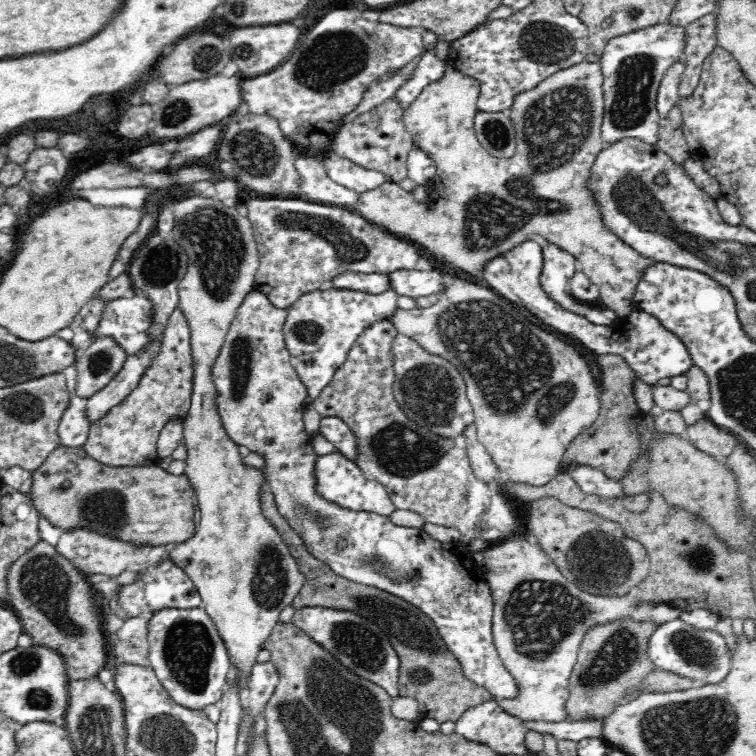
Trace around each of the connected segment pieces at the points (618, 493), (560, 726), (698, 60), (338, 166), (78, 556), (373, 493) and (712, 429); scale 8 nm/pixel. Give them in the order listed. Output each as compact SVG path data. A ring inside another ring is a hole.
M577 466L569 473L578 482L580 489L586 493L602 495L606 498L626 497L622 479L609 478L602 470Z
M574 720L574 721L522 721L526 730L534 730L540 734L552 734L556 741L571 740L578 742L584 738L598 738L602 736L600 720Z
M716 11L706 14L686 27L686 48L681 58L686 69L680 82L679 95L690 98L696 90L704 60L718 47Z
M333 150L321 154L327 175L338 184L359 193L376 188L387 181L386 175L377 170L366 169L348 158L338 156Z
M80 528L62 534L55 548L60 556L69 560L81 573L102 574L109 578L118 577L130 567L143 566L147 563L148 555L152 550L152 547L134 547L130 543L116 541L116 538Z
M333 452L318 457L318 464L314 464L312 471L314 471L314 481L316 481L314 492L320 498L340 508L356 512L372 512L382 516L389 516L396 509L382 484L366 479L354 461L347 459L342 452Z
M702 420L686 429L685 437L689 442L713 457L726 460L740 443L732 434L717 428L708 420Z

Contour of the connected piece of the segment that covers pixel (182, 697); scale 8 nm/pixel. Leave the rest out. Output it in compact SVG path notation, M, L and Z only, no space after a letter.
M203 606L154 612L148 622L146 638L149 666L178 706L204 711L220 702L233 668L232 660L216 623Z

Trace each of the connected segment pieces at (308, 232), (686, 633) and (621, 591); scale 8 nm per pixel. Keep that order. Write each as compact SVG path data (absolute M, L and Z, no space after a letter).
M276 196L248 200L246 204L259 261L253 288L264 291L277 307L287 309L301 294L330 289L330 279L340 272L388 274L400 269L414 270L421 257L416 245L366 221L352 208Z
M682 619L660 624L649 638L648 656L655 667L665 670L688 681L706 682L706 685L718 685L727 677L732 668L733 653L726 638L716 629L700 629Z
M550 496L536 499L528 507L528 527L537 543L580 590L594 596L625 596L648 576L650 561L646 548L630 539L620 523L594 511L568 506Z

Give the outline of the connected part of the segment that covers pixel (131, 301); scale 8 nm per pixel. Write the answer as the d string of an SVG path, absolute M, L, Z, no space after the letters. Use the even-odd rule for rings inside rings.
M133 293L111 300L103 308L95 336L112 335L131 355L147 341L146 329L151 323L151 302Z

